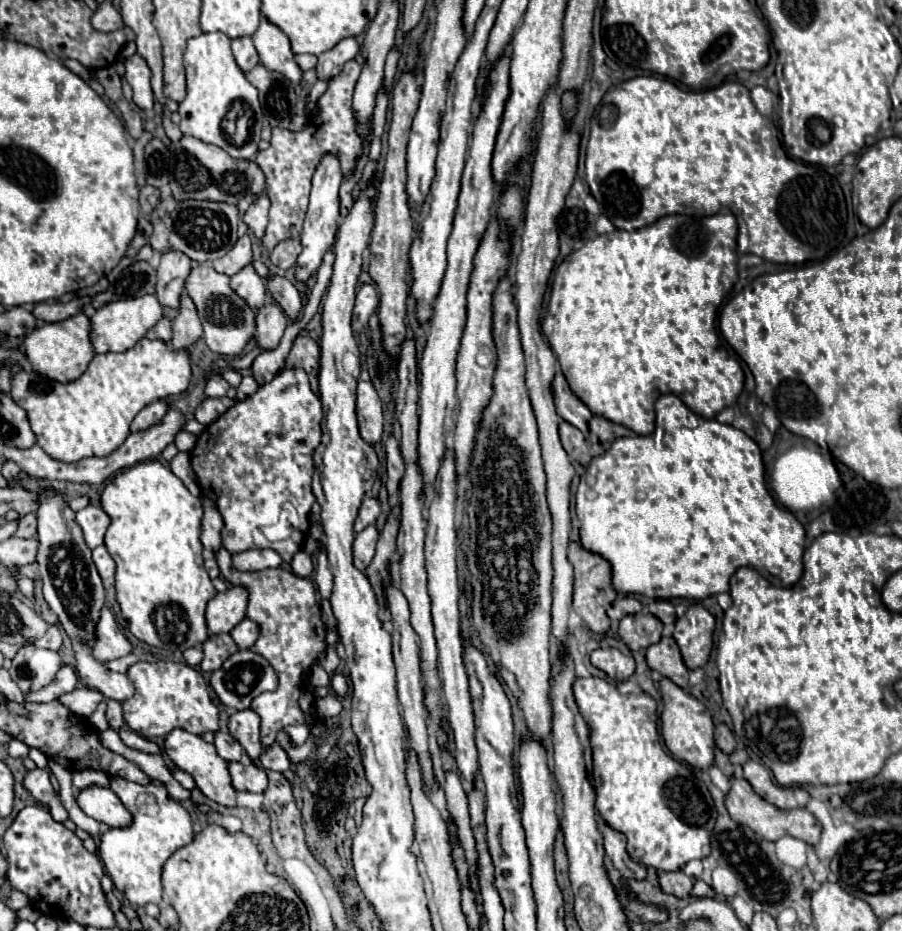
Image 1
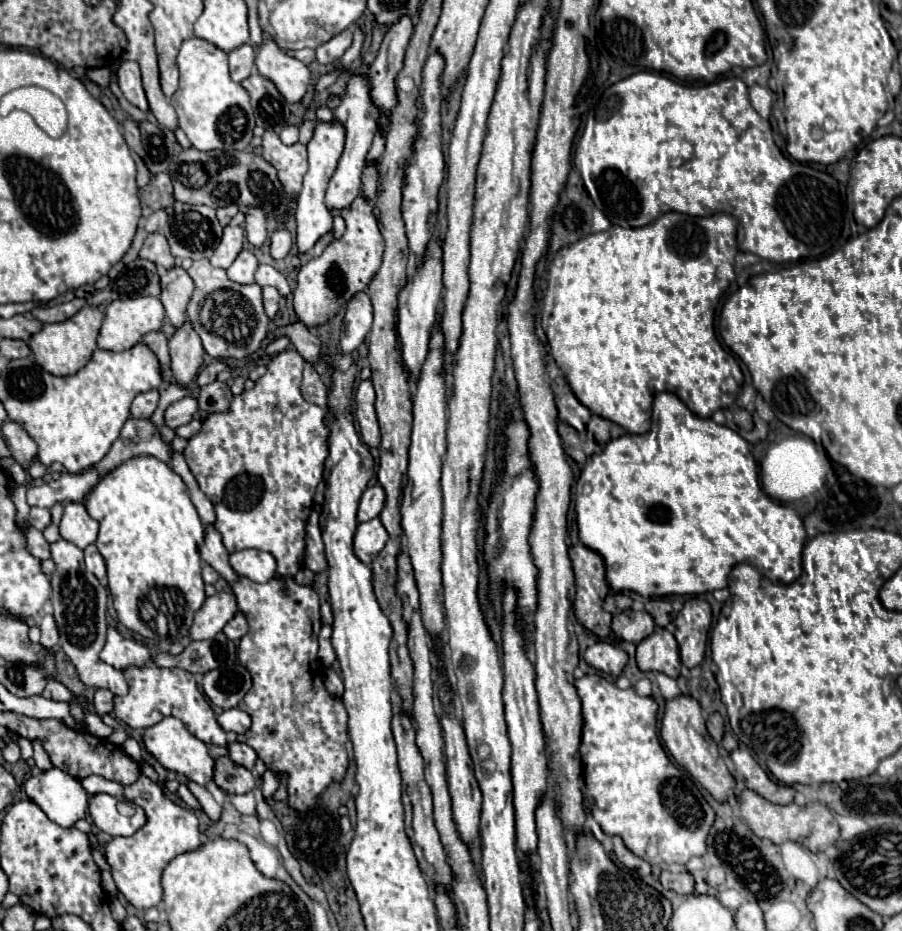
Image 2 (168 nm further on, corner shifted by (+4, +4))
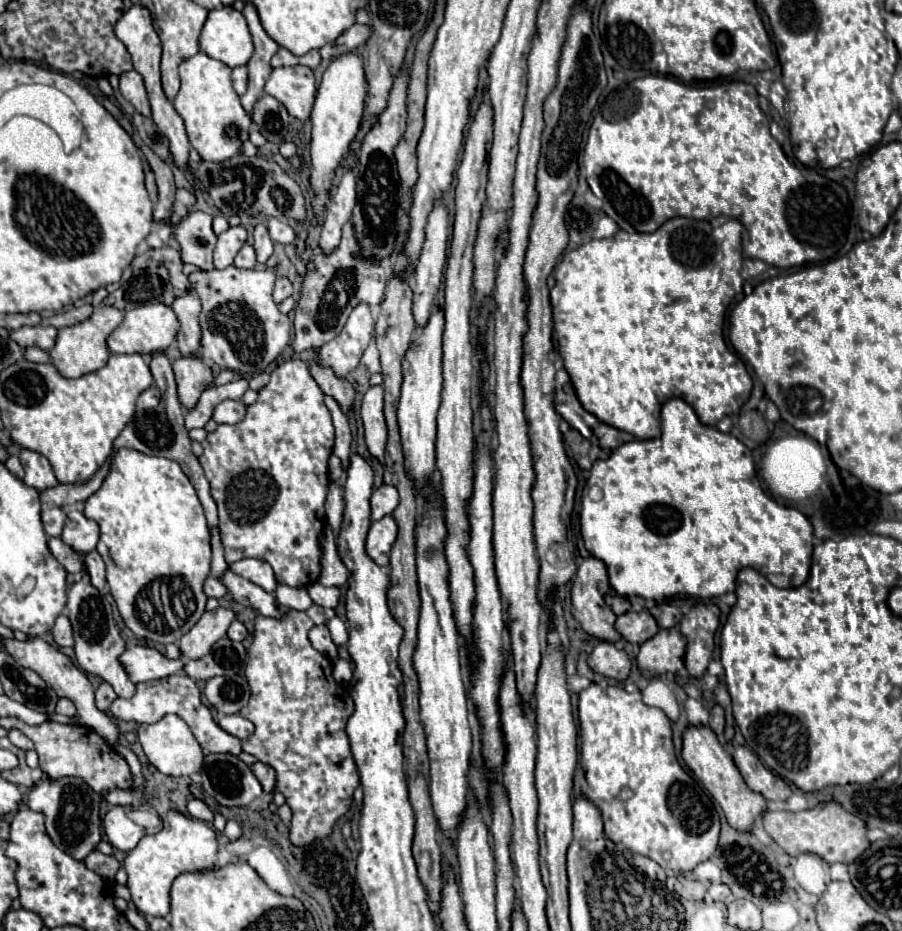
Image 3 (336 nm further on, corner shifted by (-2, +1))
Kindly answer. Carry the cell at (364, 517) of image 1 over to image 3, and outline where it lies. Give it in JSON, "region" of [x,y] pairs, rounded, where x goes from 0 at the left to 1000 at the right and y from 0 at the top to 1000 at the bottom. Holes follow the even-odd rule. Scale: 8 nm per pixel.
{"region":[[[425,519],[411,532],[411,557],[418,560],[418,557],[422,557],[427,553],[433,553],[440,542],[442,542],[442,532],[440,532],[438,523]]]}

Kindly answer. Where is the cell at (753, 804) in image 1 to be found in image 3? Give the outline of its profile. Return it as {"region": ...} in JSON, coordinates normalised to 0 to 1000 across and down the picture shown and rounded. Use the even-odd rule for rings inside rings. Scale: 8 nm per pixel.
{"region":[[[919,860],[910,863],[895,871],[848,871],[846,878],[848,893],[859,901],[859,905],[873,914],[877,921],[884,921],[888,916],[904,916],[917,927],[946,927],[957,918],[959,912],[966,910],[966,903],[961,901],[961,886],[957,880],[943,875],[937,871],[930,863]]]}

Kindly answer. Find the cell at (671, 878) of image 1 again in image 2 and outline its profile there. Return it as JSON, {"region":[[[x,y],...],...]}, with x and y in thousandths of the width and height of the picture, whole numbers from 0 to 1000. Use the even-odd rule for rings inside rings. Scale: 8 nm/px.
{"region":[[[735,934],[733,937],[733,950],[742,956],[748,956],[753,960],[766,960],[768,958],[768,941],[764,937],[742,937]]]}

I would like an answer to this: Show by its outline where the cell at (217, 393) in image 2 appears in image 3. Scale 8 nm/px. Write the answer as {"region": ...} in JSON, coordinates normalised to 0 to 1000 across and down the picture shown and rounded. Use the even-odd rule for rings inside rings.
{"region":[[[256,429],[243,433],[243,437],[238,437],[236,444],[236,450],[241,454],[254,454],[254,456],[265,454],[269,448],[272,448],[272,435],[267,431],[256,431]]]}

